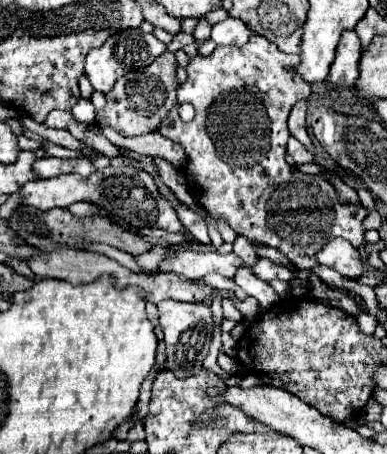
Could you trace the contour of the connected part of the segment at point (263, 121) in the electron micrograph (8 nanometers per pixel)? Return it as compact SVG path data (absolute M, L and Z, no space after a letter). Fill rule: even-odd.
M253 35L247 45L217 47L209 57L193 57L187 67L187 81L177 89L177 103L189 101L195 107L195 119L183 123L177 109L173 107L159 125L159 133L185 149L185 179L187 189L195 201L213 217L223 219L237 235L245 235L249 241L273 247L289 257L297 269L317 267L317 253L335 237L347 239L355 249L367 245L363 219L367 211L363 207L343 203L325 177L309 175L307 181L293 181L293 167L285 161L287 153L287 117L293 105L311 95L311 85L307 85L291 67L299 65L299 55L287 55L279 51L271 41L261 35Z

